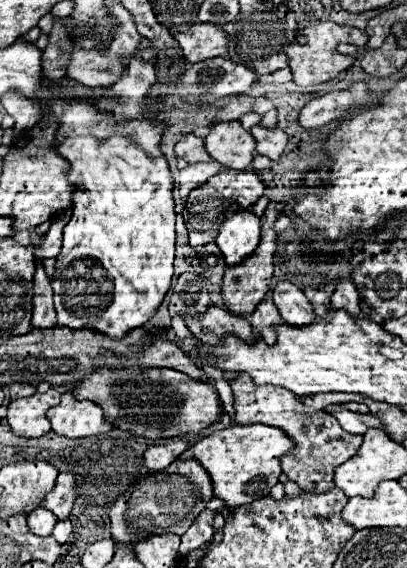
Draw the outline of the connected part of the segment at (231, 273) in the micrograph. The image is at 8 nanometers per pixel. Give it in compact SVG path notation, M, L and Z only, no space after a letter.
M271 201L269 207L265 209L263 225L261 225L261 243L255 249L255 255L249 255L243 263L237 263L233 267L227 267L225 275L223 275L223 287L221 287L221 295L225 301L225 307L233 313L253 313L255 307L259 305L259 301L265 297L265 293L271 287L271 279L273 279L273 257L277 251L277 233L273 229L273 223L283 215L283 211L287 209L287 203L281 201Z

